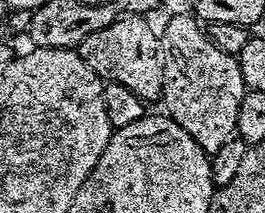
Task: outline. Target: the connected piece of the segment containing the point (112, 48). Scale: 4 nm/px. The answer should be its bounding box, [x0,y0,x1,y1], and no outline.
[78,16,164,103]

